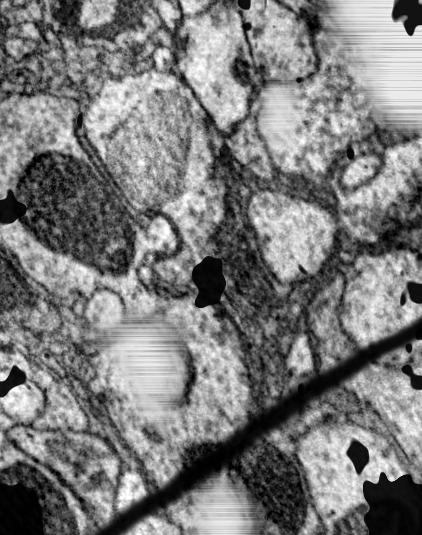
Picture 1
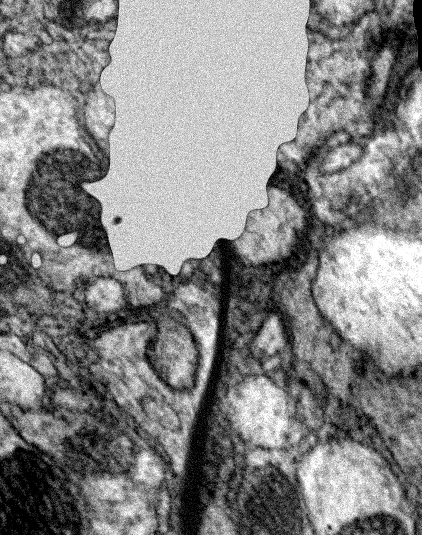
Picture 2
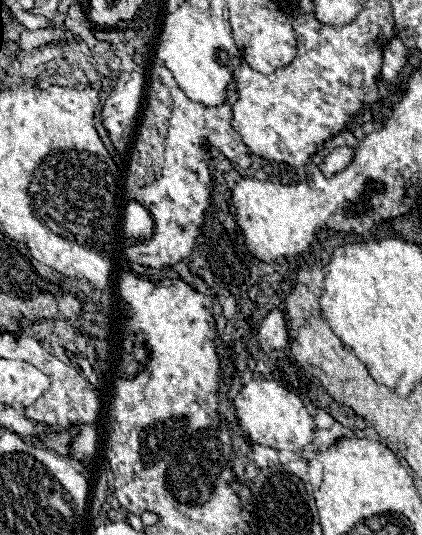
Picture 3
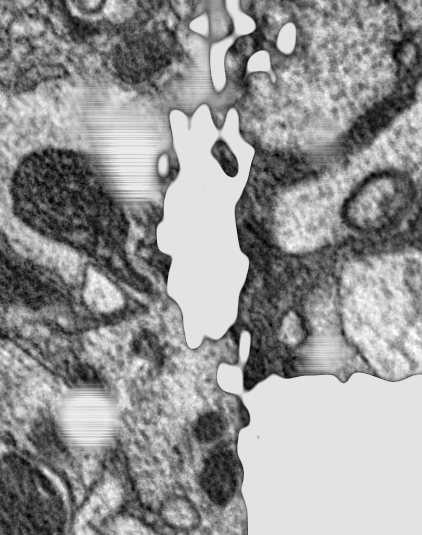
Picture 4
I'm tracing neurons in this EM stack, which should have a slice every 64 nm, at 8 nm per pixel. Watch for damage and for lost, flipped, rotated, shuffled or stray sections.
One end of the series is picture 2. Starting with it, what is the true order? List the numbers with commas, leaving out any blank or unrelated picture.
2, 1, 3, 4

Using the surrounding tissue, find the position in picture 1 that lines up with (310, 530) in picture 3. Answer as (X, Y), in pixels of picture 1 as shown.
(307, 516)

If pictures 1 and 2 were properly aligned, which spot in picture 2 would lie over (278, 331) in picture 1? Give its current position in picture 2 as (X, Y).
(249, 310)

